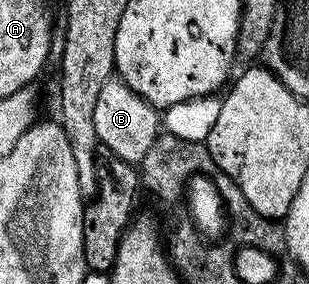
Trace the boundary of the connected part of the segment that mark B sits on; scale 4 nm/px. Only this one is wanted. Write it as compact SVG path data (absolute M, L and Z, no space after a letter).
M114 76L107 80L107 84L103 84L103 89L99 92L99 100L95 104L95 136L98 143L111 148L111 152L115 152L115 156L120 156L122 160L134 164L141 163L143 156L147 156L151 144L155 144L162 126L163 122L159 117L158 107L152 106L146 98L134 92L122 78Z

